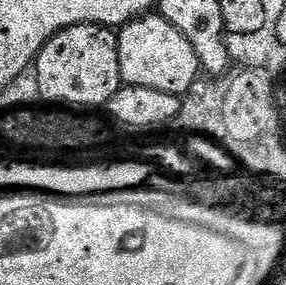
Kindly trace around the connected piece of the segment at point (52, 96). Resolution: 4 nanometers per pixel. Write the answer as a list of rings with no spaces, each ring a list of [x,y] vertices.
[[[78,24],[69,26],[57,32],[53,38],[43,43],[43,49],[36,56],[33,65],[35,72],[35,88],[43,100],[48,100],[51,106],[70,106],[75,110],[102,109],[117,94],[121,86],[119,79],[119,59],[117,46],[119,45],[116,33],[102,24]]]

